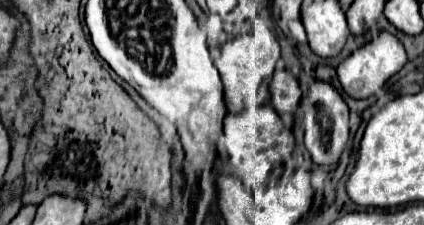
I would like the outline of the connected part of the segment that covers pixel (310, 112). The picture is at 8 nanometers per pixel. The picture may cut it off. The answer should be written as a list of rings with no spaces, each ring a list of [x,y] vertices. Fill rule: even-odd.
[[[315,80],[309,86],[309,94],[303,102],[303,130],[305,130],[305,146],[317,164],[335,164],[345,148],[349,136],[349,108],[343,102],[341,94],[325,80]]]

